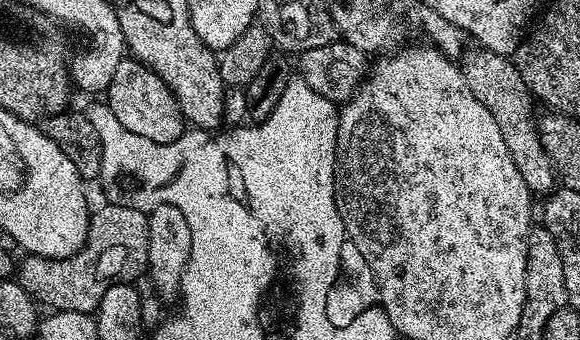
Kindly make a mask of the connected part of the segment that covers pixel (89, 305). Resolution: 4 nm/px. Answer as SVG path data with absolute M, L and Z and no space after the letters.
M112 203L91 214L88 242L79 252L57 261L25 256L25 261L18 265L18 280L33 301L41 306L49 305L49 310L92 315L102 303L102 295L110 283L132 283L147 272L149 243L148 213L130 203Z

